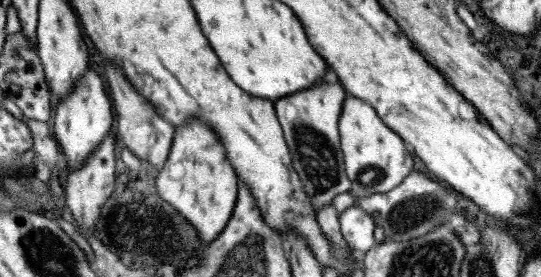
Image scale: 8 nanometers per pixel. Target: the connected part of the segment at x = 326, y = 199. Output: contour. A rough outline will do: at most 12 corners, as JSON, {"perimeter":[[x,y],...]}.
{"perimeter":[[323,80],[273,103],[314,214],[347,192],[338,117]]}

